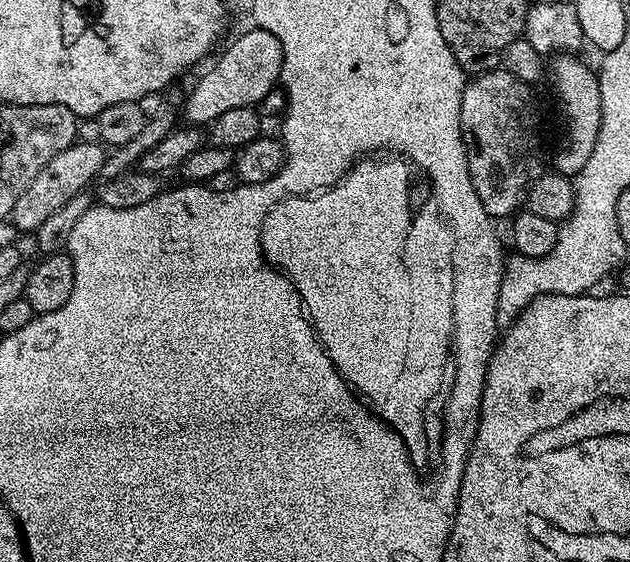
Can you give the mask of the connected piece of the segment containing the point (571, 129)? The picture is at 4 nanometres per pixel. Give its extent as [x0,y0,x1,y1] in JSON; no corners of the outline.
[549,54,601,177]

